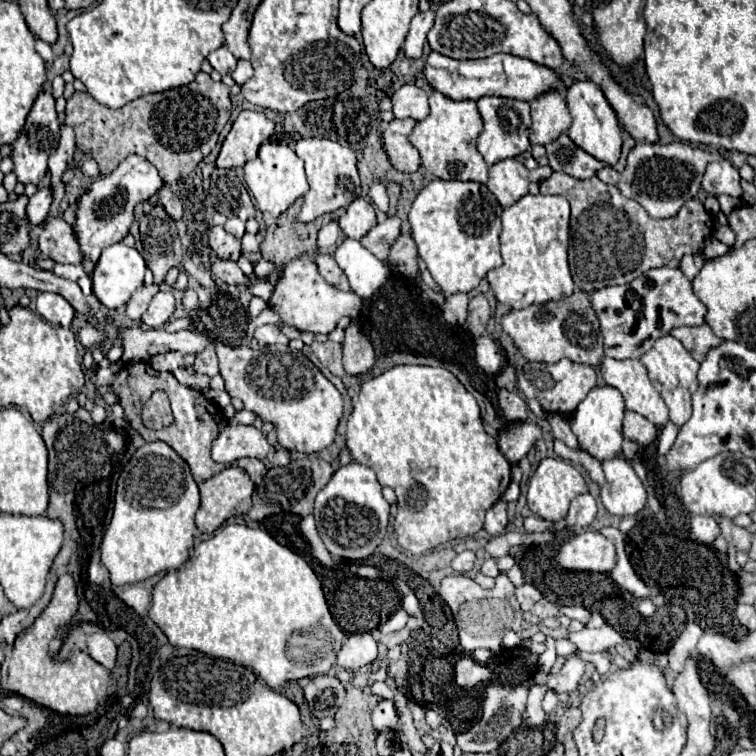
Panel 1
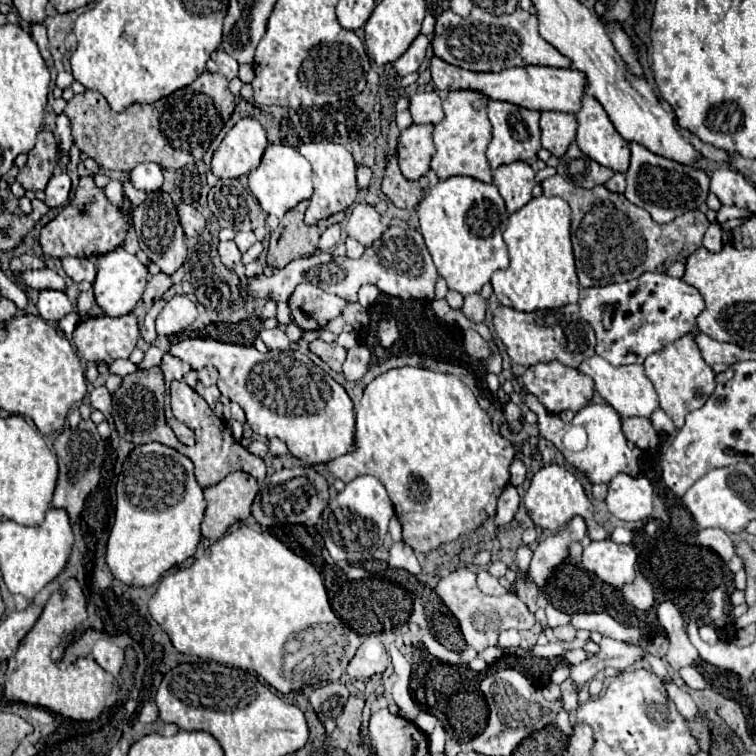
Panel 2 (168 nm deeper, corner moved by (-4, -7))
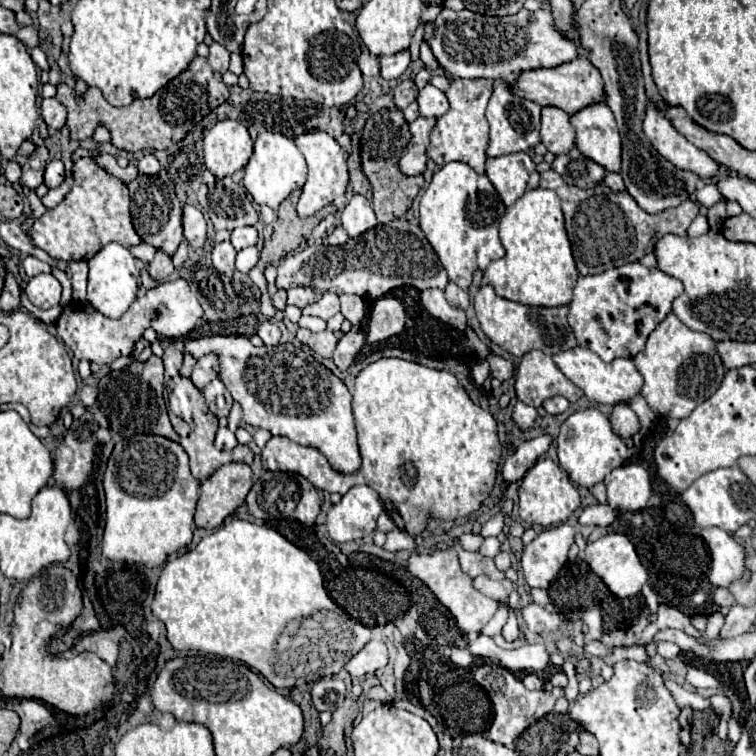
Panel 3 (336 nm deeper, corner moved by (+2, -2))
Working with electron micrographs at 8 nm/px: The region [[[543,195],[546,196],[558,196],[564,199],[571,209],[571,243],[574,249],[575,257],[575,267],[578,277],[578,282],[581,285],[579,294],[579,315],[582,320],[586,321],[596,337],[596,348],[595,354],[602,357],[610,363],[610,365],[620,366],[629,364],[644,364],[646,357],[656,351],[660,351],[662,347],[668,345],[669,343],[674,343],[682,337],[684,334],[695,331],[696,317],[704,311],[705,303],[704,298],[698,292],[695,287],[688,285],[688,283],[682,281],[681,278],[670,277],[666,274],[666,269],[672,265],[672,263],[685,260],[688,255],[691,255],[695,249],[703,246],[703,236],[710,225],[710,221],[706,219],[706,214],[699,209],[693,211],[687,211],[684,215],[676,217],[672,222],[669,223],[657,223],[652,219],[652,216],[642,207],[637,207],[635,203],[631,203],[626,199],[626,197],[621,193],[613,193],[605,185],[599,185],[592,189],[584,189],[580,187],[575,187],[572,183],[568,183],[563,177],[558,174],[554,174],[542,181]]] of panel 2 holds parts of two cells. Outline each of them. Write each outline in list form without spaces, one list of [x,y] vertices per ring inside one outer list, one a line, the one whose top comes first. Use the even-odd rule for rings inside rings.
[[[554,174],[542,181],[543,195],[564,199],[571,209],[571,243],[575,267],[581,287],[601,287],[612,283],[628,282],[646,272],[664,273],[672,263],[685,260],[695,249],[703,246],[703,236],[710,225],[706,214],[699,209],[687,211],[669,223],[657,223],[642,207],[631,203],[621,193],[613,193],[605,185],[592,189],[575,187],[563,177]]]
[[[646,272],[628,282],[612,283],[601,287],[581,287],[579,294],[579,315],[586,321],[596,337],[595,354],[610,365],[644,364],[646,357],[669,343],[674,343],[684,334],[695,331],[696,317],[704,311],[704,298],[695,287],[681,278],[659,272]]]

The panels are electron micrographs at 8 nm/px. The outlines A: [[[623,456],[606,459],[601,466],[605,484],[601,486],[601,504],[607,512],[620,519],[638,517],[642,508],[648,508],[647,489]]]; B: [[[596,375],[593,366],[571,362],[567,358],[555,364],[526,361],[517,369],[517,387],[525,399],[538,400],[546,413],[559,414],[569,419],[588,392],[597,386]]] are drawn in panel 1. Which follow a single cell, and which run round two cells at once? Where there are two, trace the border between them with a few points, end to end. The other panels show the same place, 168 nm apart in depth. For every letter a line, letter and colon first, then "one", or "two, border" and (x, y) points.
A: one
B: one

